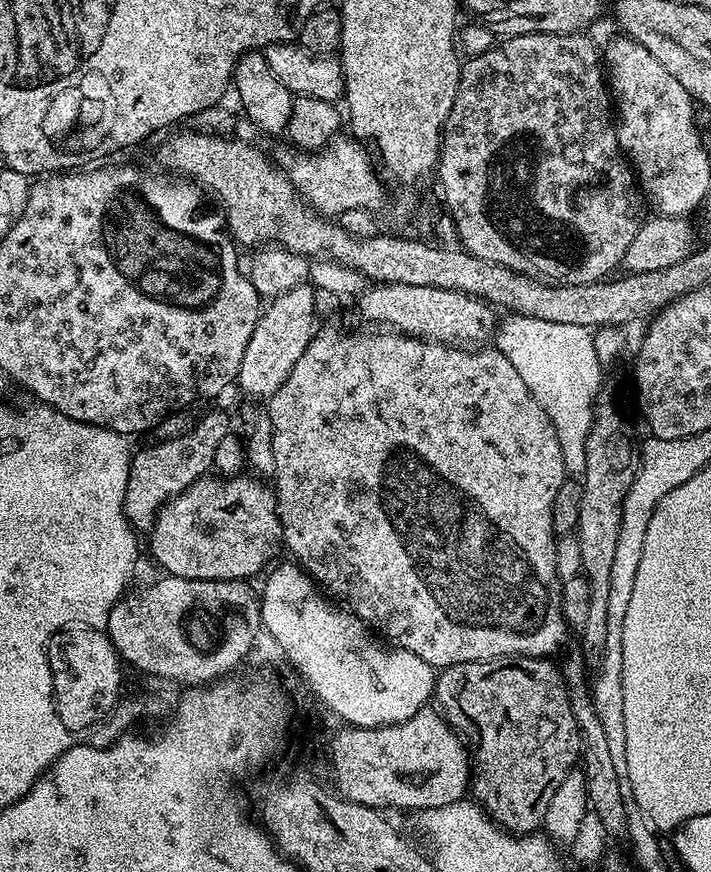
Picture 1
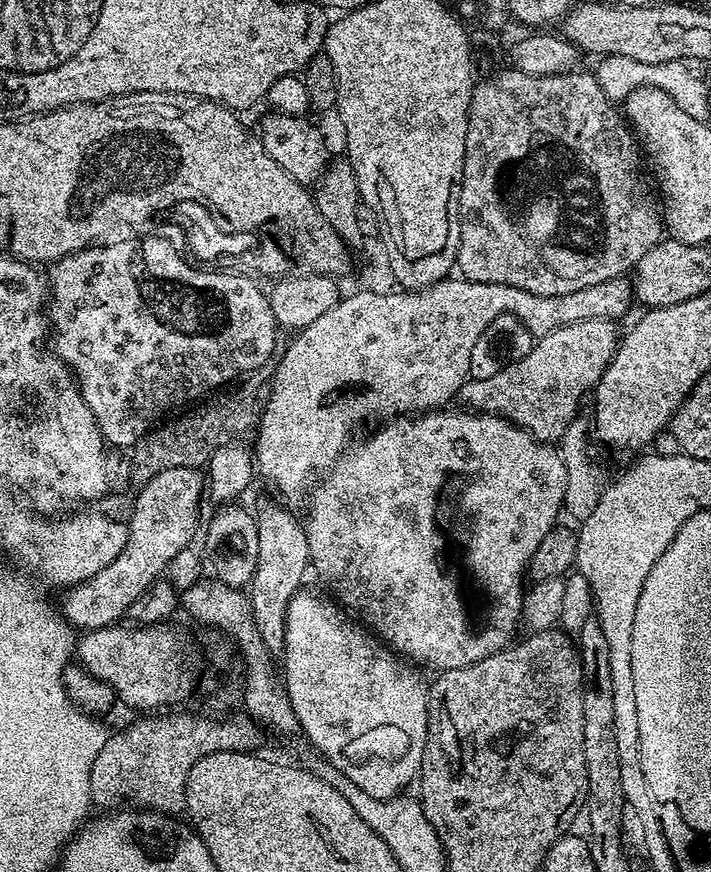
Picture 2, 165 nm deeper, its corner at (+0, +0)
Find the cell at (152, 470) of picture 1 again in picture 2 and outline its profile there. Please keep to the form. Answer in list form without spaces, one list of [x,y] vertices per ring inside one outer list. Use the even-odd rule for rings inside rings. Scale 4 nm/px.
[[[199,467],[162,470],[158,474],[154,474],[154,478],[150,478],[150,482],[139,485],[137,492],[140,493],[137,494],[136,500],[131,501],[132,516],[126,521],[128,530],[126,546],[118,554],[118,558],[114,558],[114,562],[110,562],[102,570],[98,570],[98,574],[94,574],[89,580],[71,585],[63,593],[65,596],[61,598],[60,604],[58,603],[60,615],[72,625],[73,629],[109,628],[117,622],[123,621],[120,619],[125,619],[128,607],[135,600],[140,599],[153,584],[165,575],[171,560],[180,551],[187,549],[192,544],[190,542],[192,535],[196,532],[196,519],[200,516],[200,499],[204,500],[206,496],[206,476]]]

